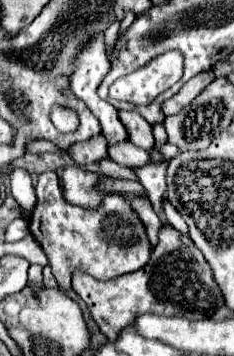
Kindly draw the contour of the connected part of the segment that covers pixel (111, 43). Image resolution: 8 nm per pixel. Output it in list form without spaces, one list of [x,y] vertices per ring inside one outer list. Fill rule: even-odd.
[[[115,21],[106,31],[105,31],[105,42],[106,42],[106,51],[108,54],[116,55],[115,51],[117,33],[119,32],[120,22]]]

